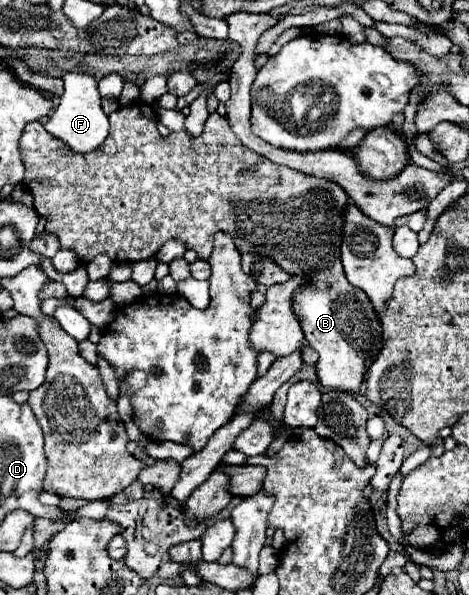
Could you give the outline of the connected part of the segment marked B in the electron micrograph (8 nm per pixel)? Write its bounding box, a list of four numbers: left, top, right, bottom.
[21,103,383,391]

